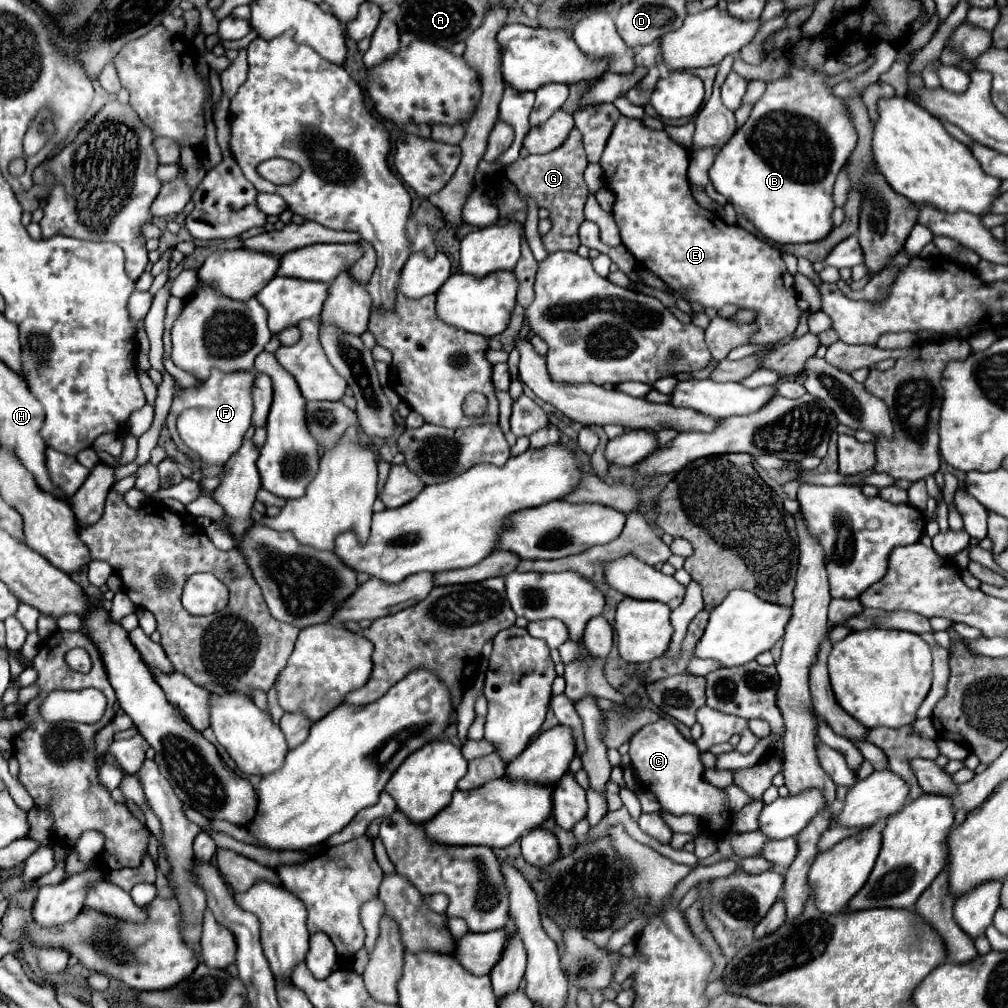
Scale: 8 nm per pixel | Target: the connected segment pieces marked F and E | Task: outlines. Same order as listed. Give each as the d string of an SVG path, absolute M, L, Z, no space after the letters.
M212 369L212 375L206 381L202 381L196 387L182 389L174 397L170 413L176 417L178 435L188 445L190 451L202 457L204 467L224 465L240 449L242 437L250 427L250 417L254 409L250 395L252 381L254 381L254 371L224 373L220 369Z
M622 115L614 125L600 159L600 167L604 173L606 189L610 189L616 199L612 213L620 229L624 247L636 257L640 265L658 275L670 289L686 295L690 301L712 309L722 309L726 303L732 303L740 309L758 311L756 325L760 331L756 333L752 343L778 343L780 339L790 337L798 327L802 311L796 305L794 277L788 273L780 251L738 225L730 227L706 215L706 211L692 197L686 179L688 161L688 151L682 145L676 145L676 141L668 137L668 133L646 127L642 119L630 119Z

